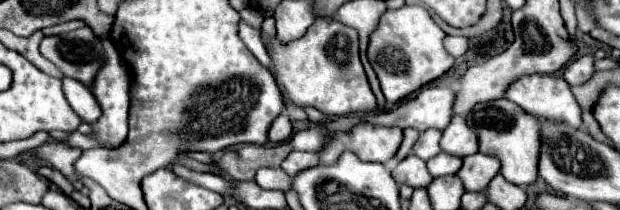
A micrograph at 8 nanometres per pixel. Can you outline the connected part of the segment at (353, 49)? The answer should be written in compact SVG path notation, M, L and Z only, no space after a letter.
M317 18L303 38L289 44L279 44L277 38L273 38L271 46L277 80L283 84L293 104L313 106L331 116L373 112L377 108L377 100L359 60L359 36L355 28L341 24L337 18Z

